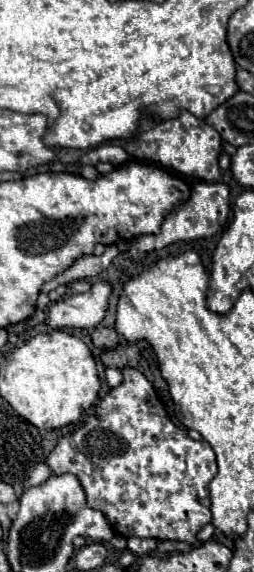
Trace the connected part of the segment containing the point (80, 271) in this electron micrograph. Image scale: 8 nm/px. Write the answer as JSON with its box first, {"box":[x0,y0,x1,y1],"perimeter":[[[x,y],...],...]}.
{"box":[42,244,120,294],"perimeter":[[[112,244],[112,246],[106,246],[106,252],[102,256],[82,256],[82,258],[78,258],[68,270],[64,270],[62,274],[58,274],[50,282],[46,282],[42,286],[42,292],[48,294],[50,290],[54,290],[60,284],[70,284],[70,282],[76,282],[76,280],[98,276],[104,268],[108,268],[108,264],[118,256],[118,252],[120,252],[118,246]]]}

